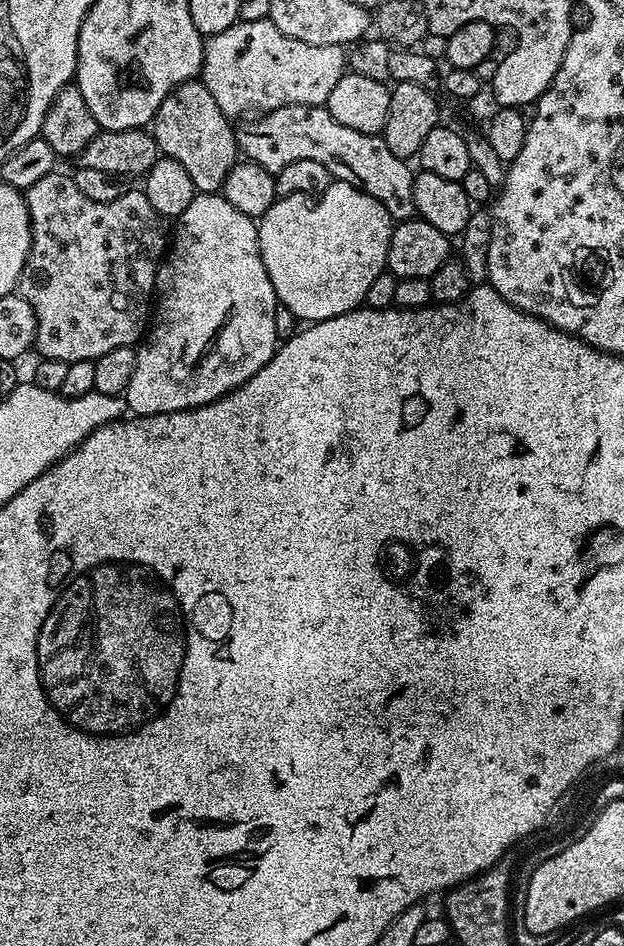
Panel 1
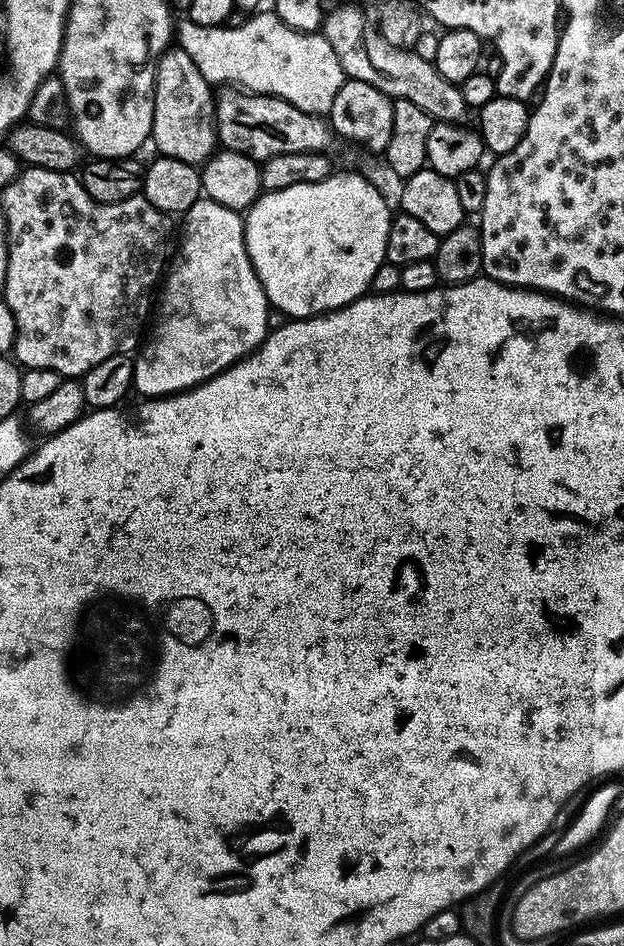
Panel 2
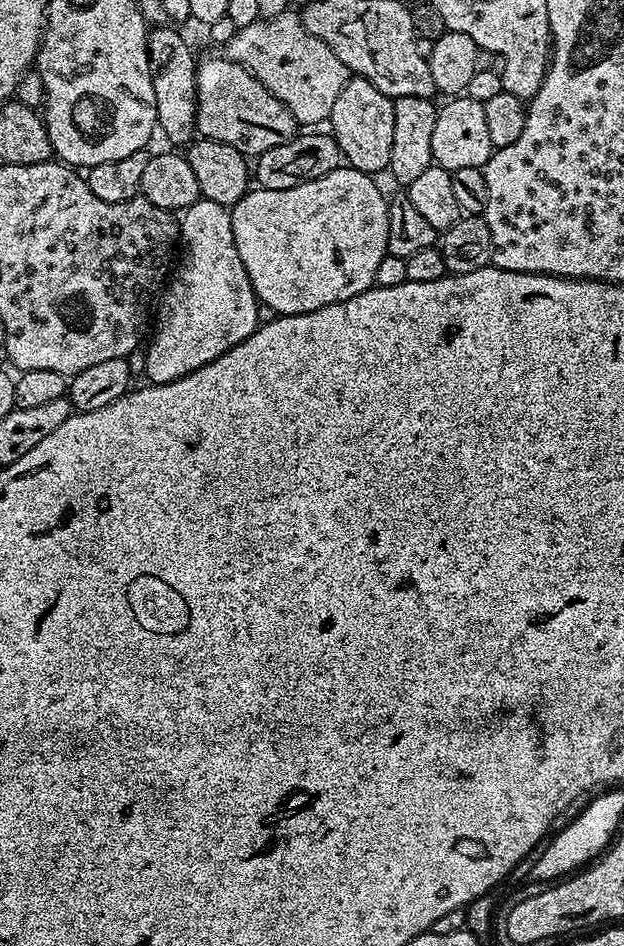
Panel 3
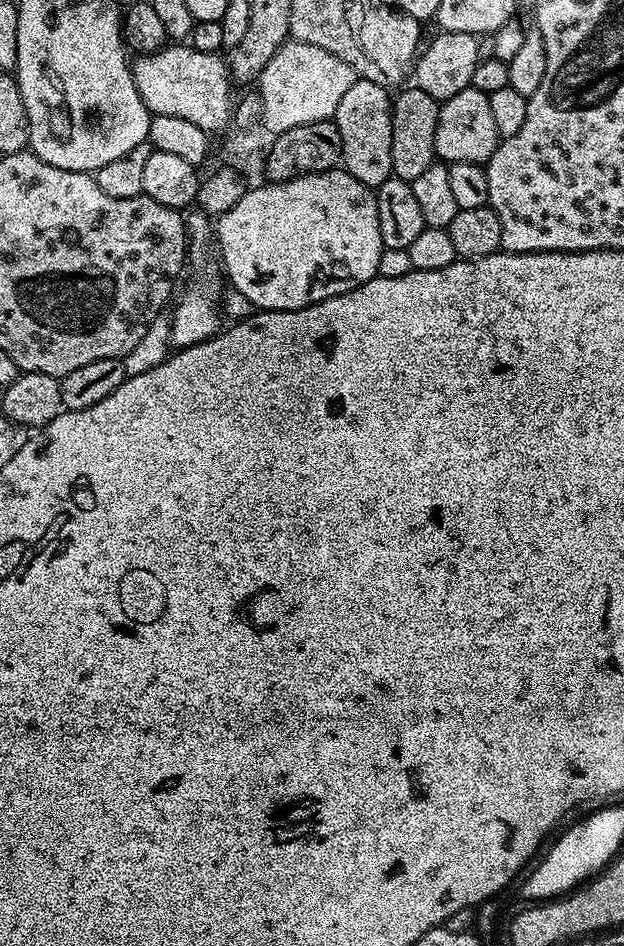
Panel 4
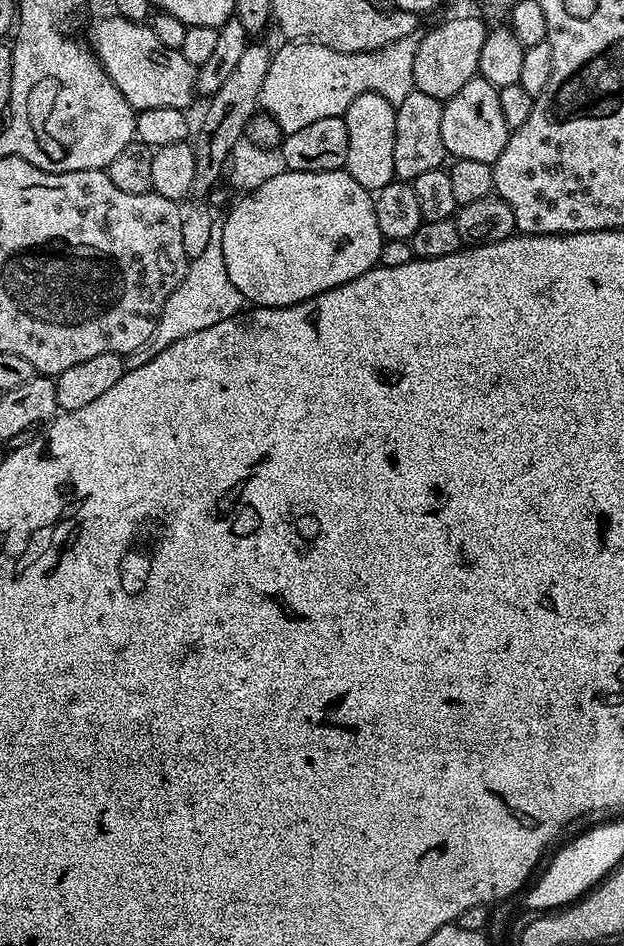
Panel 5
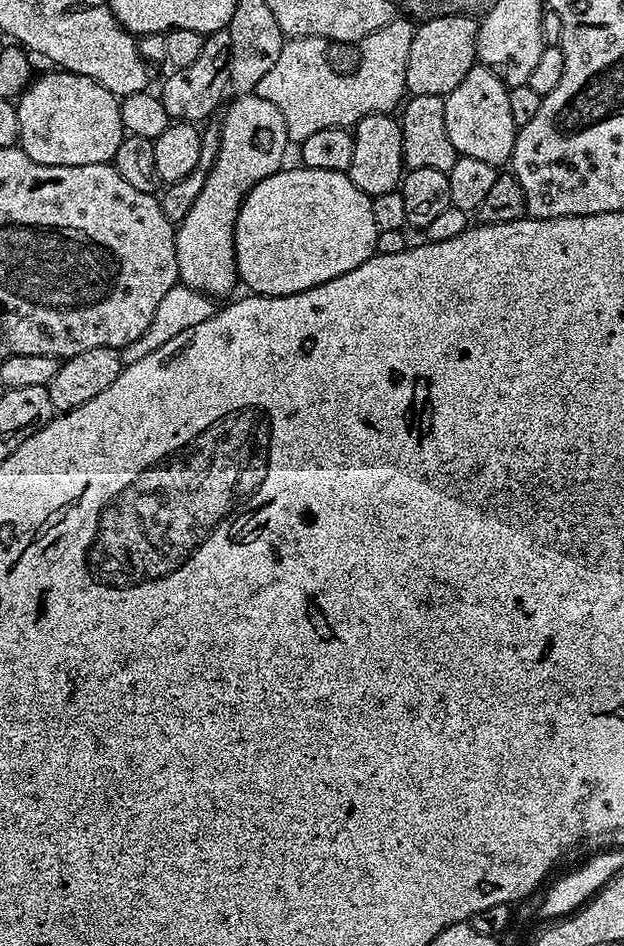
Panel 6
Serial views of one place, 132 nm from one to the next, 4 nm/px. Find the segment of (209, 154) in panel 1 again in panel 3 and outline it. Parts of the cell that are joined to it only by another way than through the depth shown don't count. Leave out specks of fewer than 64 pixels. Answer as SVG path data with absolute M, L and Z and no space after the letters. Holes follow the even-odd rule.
M153 27L148 33L148 57L150 58L150 74L154 82L154 98L156 99L156 118L159 135L169 140L169 145L187 146L197 135L196 130L196 69L198 56L192 53L190 45L184 41L179 27Z

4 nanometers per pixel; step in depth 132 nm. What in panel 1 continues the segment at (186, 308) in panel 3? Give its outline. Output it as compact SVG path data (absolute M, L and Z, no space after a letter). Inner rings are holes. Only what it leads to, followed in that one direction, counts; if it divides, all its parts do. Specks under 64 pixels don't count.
M202 192L193 198L190 206L186 206L186 210L182 210L180 216L175 217L174 224L176 224L176 233L173 236L171 233L170 247L160 267L156 269L154 319L151 321L146 339L136 348L134 374L130 377L130 386L122 397L127 411L132 416L157 416L167 412L184 412L187 408L197 408L214 402L228 392L233 392L250 378L254 378L254 374L258 374L258 370L262 370L262 366L270 362L270 358L278 347L274 332L274 310L278 301L274 294L274 286L270 286L270 274L266 274L266 266L260 257L260 234L257 221L251 216L242 214L242 210L234 210L234 206L230 206L230 202L226 202L222 194Z

